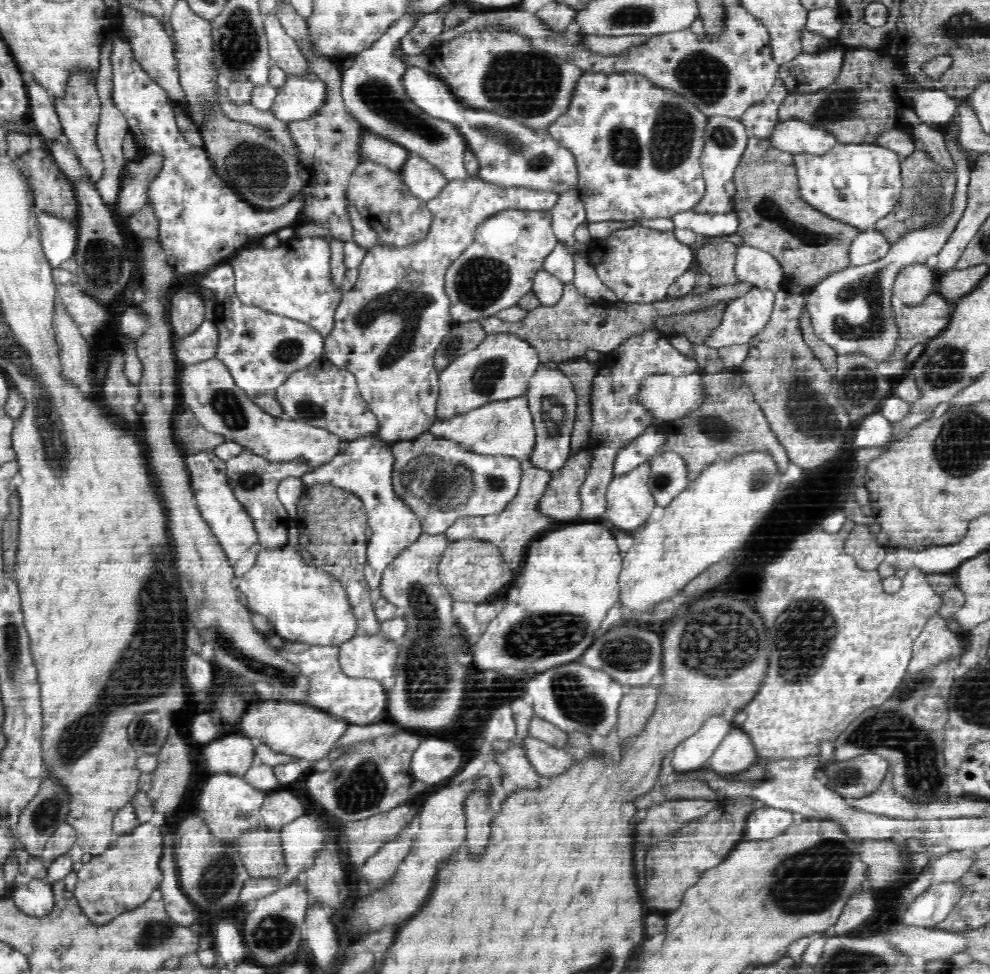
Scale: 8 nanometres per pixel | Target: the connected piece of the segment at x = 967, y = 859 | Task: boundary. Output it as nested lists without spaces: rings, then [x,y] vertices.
[[[956,850],[944,851],[940,858],[930,864],[932,884],[960,880],[974,864],[973,855],[960,855]]]

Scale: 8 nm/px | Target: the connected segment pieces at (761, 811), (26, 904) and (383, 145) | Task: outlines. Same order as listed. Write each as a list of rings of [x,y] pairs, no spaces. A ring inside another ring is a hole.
[[[765,806],[751,812],[744,827],[743,836],[750,840],[766,840],[782,834],[788,826],[792,826],[797,815],[786,810],[778,810]]]
[[[20,879],[8,896],[24,914],[33,917],[46,916],[55,905],[53,886],[46,880]]]
[[[367,129],[362,132],[362,142],[357,148],[361,160],[374,162],[390,167],[392,171],[400,173],[406,164],[410,152],[400,144],[390,142]]]

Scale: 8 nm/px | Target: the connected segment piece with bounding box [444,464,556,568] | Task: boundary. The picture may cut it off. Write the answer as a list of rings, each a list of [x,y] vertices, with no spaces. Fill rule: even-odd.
[[[531,464],[521,467],[522,478],[518,494],[512,499],[512,502],[502,512],[483,517],[465,517],[454,522],[444,532],[450,542],[456,542],[462,538],[476,538],[482,542],[495,543],[503,554],[504,562],[514,568],[525,560],[529,550],[528,546],[534,540],[539,540],[540,536],[543,536],[548,528],[552,528],[556,521],[540,513],[537,508],[537,503],[540,502],[541,495],[544,494],[545,484],[549,482],[549,471],[540,470],[539,467]]]

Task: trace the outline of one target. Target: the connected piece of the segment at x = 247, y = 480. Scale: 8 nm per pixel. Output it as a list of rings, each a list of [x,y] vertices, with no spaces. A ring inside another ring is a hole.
[[[247,449],[225,463],[228,484],[232,487],[236,500],[252,518],[262,548],[276,548],[288,544],[287,532],[292,519],[277,497],[277,488],[282,478],[288,478],[288,476],[298,478],[316,468],[304,464],[297,458],[290,462],[268,462],[262,456],[253,454]]]

